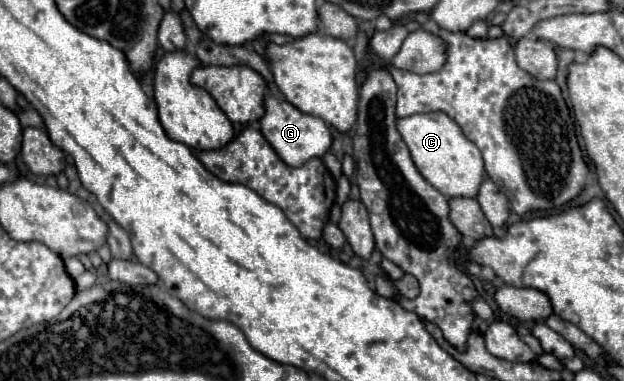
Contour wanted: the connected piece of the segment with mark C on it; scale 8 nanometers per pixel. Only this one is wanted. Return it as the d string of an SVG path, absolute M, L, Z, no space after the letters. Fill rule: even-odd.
M443 112L413 114L397 120L397 130L411 150L413 162L423 178L435 186L447 200L451 198L475 198L481 182L485 180L485 168L479 148L463 136L459 126Z

